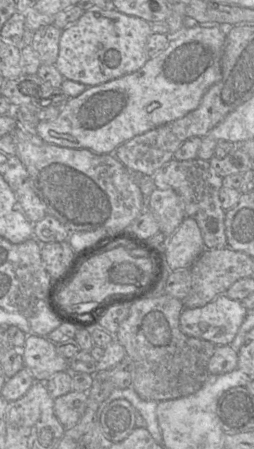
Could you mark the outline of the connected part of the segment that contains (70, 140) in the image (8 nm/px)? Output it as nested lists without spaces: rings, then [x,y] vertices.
[[[188,23],[182,28],[179,33],[170,36],[167,47],[155,57],[148,59],[144,66],[136,72],[122,76],[120,78],[102,83],[100,85],[88,87],[80,95],[69,98],[65,104],[62,105],[59,116],[53,121],[40,121],[37,125],[38,136],[46,143],[55,144],[61,147],[68,147],[74,149],[88,149],[97,154],[114,154],[115,150],[121,144],[129,141],[137,135],[141,135],[149,130],[155,129],[161,125],[170,123],[180,119],[195,110],[205,94],[205,92],[216,82],[221,79],[221,58],[223,55],[224,44],[226,40],[226,27],[231,26],[202,26],[198,23]]]

